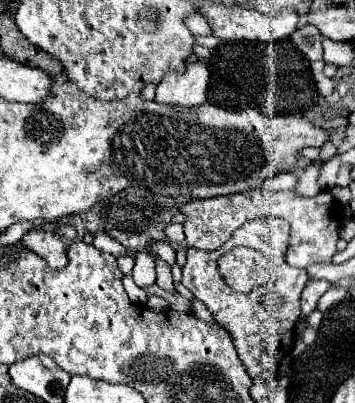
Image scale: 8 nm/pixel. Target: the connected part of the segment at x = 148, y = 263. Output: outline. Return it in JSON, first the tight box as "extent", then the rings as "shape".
{"extent":[131,253,155,287],"shape":[[[137,253],[135,267],[131,277],[139,287],[149,287],[155,283],[155,255],[151,253]]]}

